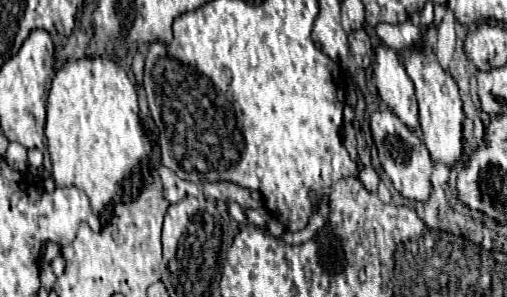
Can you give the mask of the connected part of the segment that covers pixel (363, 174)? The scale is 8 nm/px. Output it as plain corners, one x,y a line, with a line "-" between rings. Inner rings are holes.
361,167
361,169
359,169
357,179
365,185
365,189
367,189
367,191
377,191
379,175
375,173
375,169
373,169
373,167

